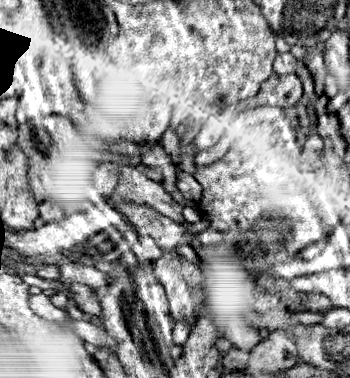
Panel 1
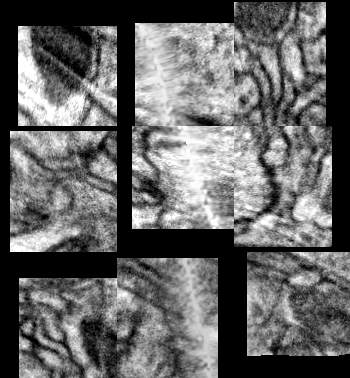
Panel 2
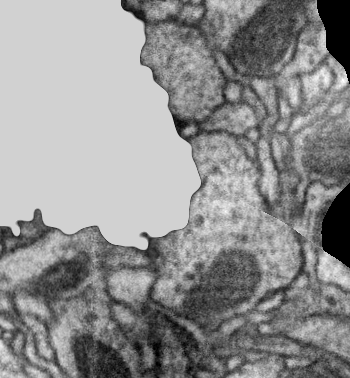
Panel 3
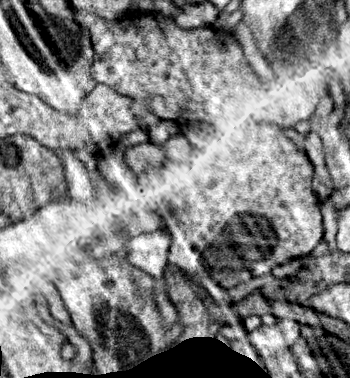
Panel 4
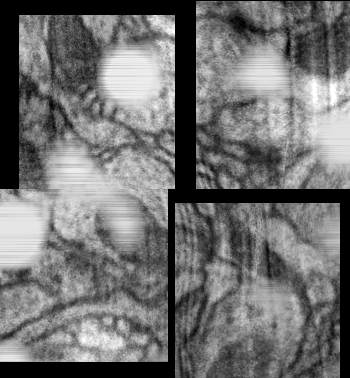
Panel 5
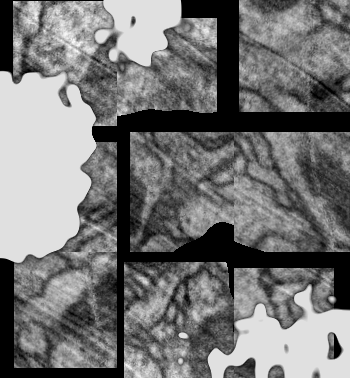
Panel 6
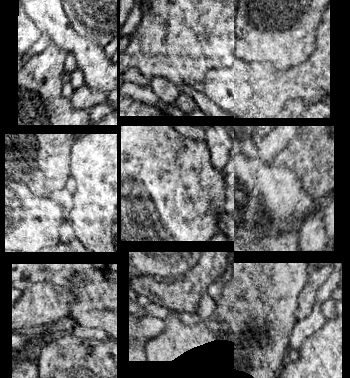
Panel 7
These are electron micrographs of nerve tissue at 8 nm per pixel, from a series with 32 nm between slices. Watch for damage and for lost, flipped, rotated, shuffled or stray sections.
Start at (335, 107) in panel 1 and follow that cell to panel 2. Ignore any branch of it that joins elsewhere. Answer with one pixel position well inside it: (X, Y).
(309, 96)

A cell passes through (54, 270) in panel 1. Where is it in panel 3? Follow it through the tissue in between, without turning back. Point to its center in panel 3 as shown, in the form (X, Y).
(3, 302)

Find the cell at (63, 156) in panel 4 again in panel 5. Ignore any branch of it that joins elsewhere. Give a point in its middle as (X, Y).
(291, 182)

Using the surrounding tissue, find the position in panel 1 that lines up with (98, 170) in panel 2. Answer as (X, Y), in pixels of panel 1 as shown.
(151, 161)

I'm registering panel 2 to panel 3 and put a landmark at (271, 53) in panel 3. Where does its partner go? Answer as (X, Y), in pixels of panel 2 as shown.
(274, 19)

